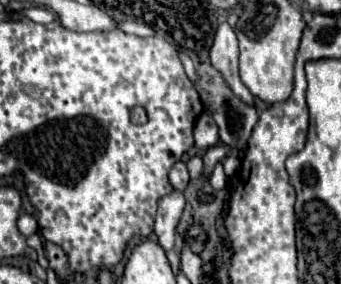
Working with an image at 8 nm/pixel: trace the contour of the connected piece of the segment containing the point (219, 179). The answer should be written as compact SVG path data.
M218 163L218 165L214 167L214 171L212 171L212 175L210 175L210 185L212 185L214 189L224 189L224 187L226 187L226 173L224 173L222 163Z

